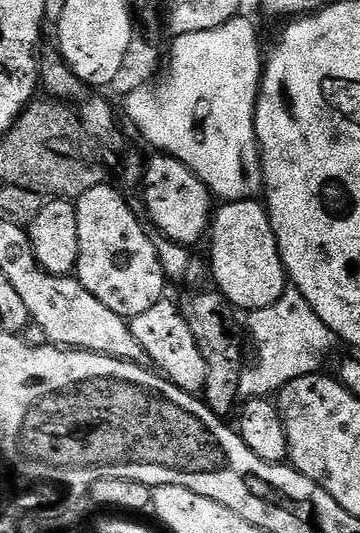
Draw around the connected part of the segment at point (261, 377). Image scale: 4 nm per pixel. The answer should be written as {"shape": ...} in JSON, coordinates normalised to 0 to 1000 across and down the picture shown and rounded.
{"shape":[[[797,546],[756,576],[708,580],[692,589],[694,632],[706,638],[706,655],[717,660],[717,679],[706,687],[675,690],[664,739],[675,747],[747,747],[781,737],[783,728],[811,711],[867,707],[897,698],[906,675],[944,647],[939,630],[908,614],[867,583],[856,561],[822,546]]]}

